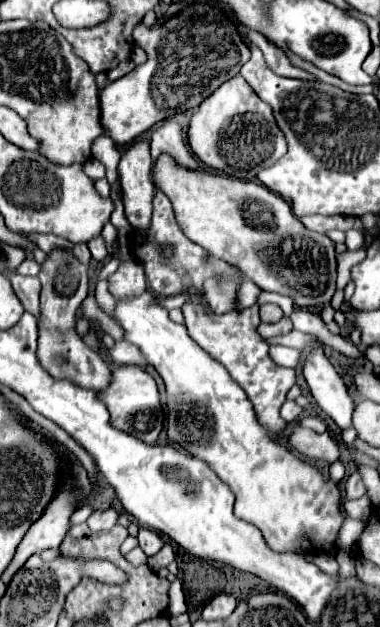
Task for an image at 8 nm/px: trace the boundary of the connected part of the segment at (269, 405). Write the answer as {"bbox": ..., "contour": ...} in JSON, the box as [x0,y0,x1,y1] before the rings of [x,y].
{"bbox":[183,304,295,438],"contour":[[[185,304],[183,316],[185,326],[189,330],[189,336],[219,364],[225,366],[225,370],[231,374],[231,378],[247,392],[249,400],[253,402],[255,414],[259,424],[267,430],[271,438],[275,438],[281,430],[285,430],[287,422],[281,418],[279,410],[283,402],[287,400],[287,392],[295,384],[295,370],[281,368],[269,358],[269,346],[257,332],[259,328],[259,314],[257,304],[251,308],[245,308],[243,312],[227,312],[227,314],[205,314],[201,306],[197,304]]]}

